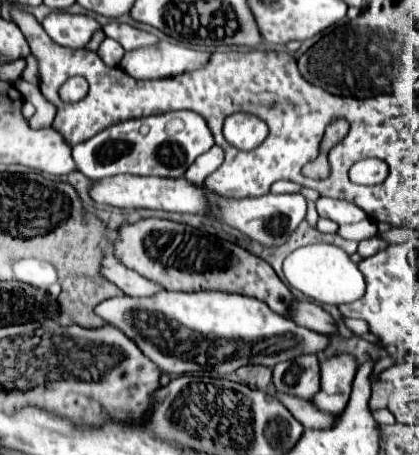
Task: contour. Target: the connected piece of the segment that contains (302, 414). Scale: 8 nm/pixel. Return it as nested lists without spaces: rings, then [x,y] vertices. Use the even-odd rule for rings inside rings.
[[[270,385],[270,393],[278,397],[280,403],[284,403],[284,407],[288,407],[288,411],[306,429],[328,429],[332,423],[336,423],[336,415],[324,415],[324,411],[316,411],[310,399],[296,399],[294,395],[280,395],[274,391],[272,385]]]

